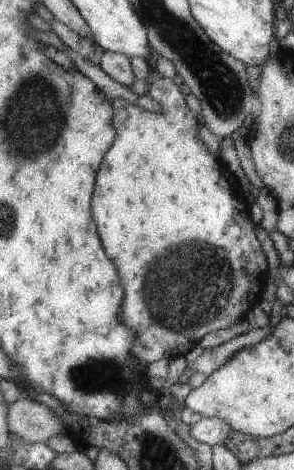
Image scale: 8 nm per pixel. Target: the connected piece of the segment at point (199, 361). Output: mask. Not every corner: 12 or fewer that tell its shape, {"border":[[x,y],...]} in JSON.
{"border":[[271,326],[244,334],[205,350],[187,364],[188,372],[216,372],[238,351],[252,346]]}

